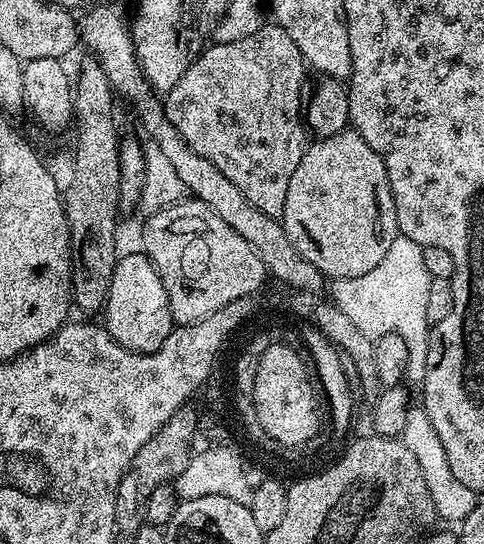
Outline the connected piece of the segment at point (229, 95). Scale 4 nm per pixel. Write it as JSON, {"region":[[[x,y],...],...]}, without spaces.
{"region":[[[266,24],[254,32],[254,36],[246,36],[246,40],[216,42],[197,58],[195,55],[186,72],[182,72],[182,80],[166,91],[164,111],[186,144],[190,144],[198,156],[210,160],[210,164],[214,164],[226,180],[231,180],[254,208],[271,218],[283,219],[290,176],[294,176],[294,168],[302,164],[302,156],[310,142],[302,113],[305,77],[306,63],[298,52],[298,44],[290,40],[281,26]]]}

